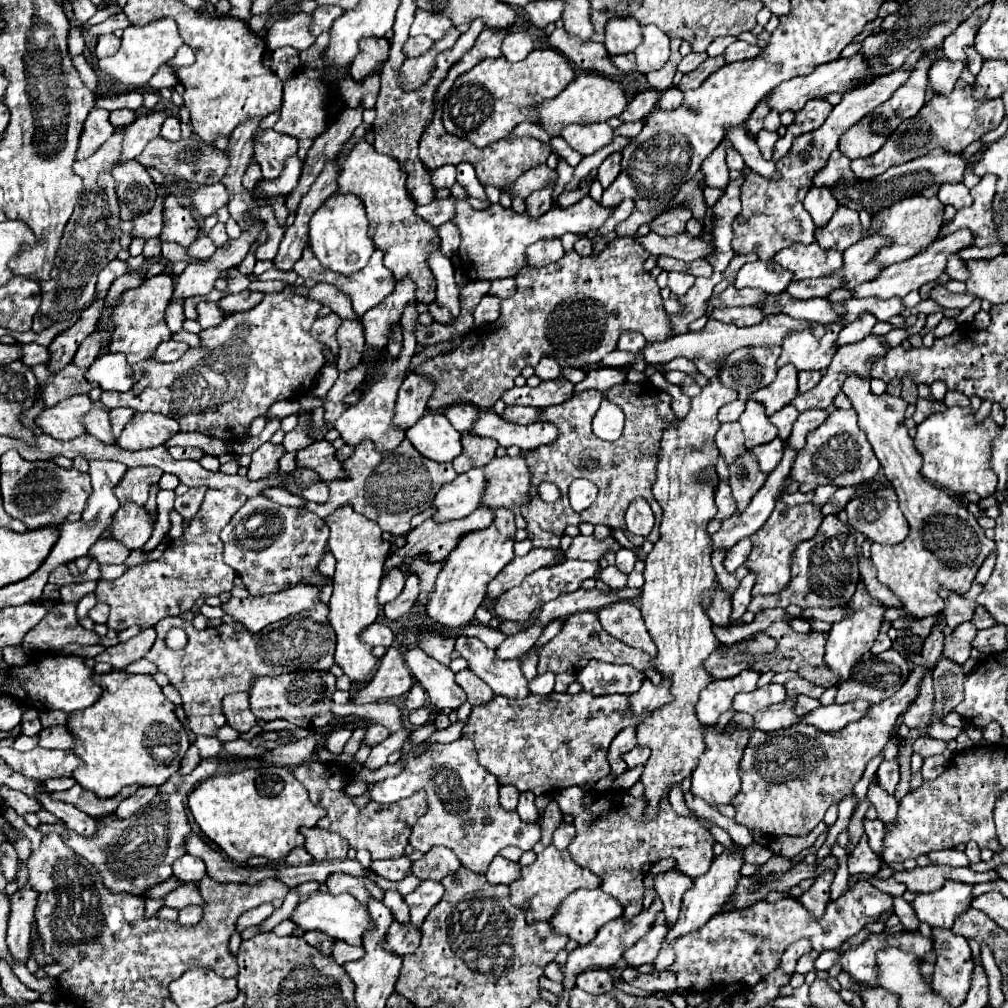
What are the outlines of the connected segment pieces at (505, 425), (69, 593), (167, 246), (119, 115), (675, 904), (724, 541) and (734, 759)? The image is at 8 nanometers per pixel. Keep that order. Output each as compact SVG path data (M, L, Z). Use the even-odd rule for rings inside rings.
M480 411L480 419L476 419L476 425L472 425L470 433L496 439L502 447L516 445L522 451L530 451L540 445L552 443L558 435L558 429L550 423L514 425L500 419L500 415L496 415L494 411Z
M86 581L86 583L72 583L72 585L64 585L60 587L60 595L64 603L78 603L86 593L96 589L96 581Z
M162 243L162 257L168 263L176 263L176 261L186 261L186 263L196 263L200 259L194 259L188 255L188 251L176 243Z
M116 109L110 113L110 123L114 127L122 127L122 125L130 125L136 119L136 113L130 109Z
M676 869L654 875L654 889L664 903L664 913L670 921L670 925L676 923L676 917L680 915L682 895L692 887L692 877L684 877L684 873L676 873Z
M786 447L780 465L768 475L768 481L764 483L764 487L752 497L748 509L740 513L740 517L732 515L730 519L722 521L722 527L712 535L712 549L730 549L740 539L750 537L760 529L760 525L766 523L766 519L774 509L776 495L782 493L784 481L790 475L794 459L796 459L796 451Z
M704 725L704 743L706 751L700 757L700 763L696 771L692 773L692 793L702 797L706 803L716 805L716 803L730 803L736 793L740 791L740 775L738 775L738 763L742 759L742 751L748 745L750 731L736 727L732 733L726 729L716 729L716 727L706 727Z

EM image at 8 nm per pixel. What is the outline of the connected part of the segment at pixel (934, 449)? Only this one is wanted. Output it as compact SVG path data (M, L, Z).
M950 407L944 413L934 413L918 425L914 437L916 451L922 455L922 477L940 489L952 491L956 495L974 491L980 497L994 495L996 475L990 471L992 441L1000 435L1000 427L988 417L982 425L974 423L974 411L970 407Z

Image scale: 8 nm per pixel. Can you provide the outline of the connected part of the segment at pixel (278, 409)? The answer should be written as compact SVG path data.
M290 399L290 401L278 401L278 403L274 403L270 413L266 417L272 419L274 415L278 415L280 419L284 419L286 415L292 415L292 413L300 413L300 405L298 405L298 401Z

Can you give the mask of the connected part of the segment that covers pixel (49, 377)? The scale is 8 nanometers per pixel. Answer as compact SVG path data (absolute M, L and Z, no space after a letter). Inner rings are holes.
M70 363L72 367L64 367L58 375L52 375L46 365L36 365L32 367L38 385L42 387L42 399L46 403L46 407L54 407L58 401L62 401L64 397L72 397L78 393L88 393L92 389L92 385L84 379L84 371L76 367L74 363Z

